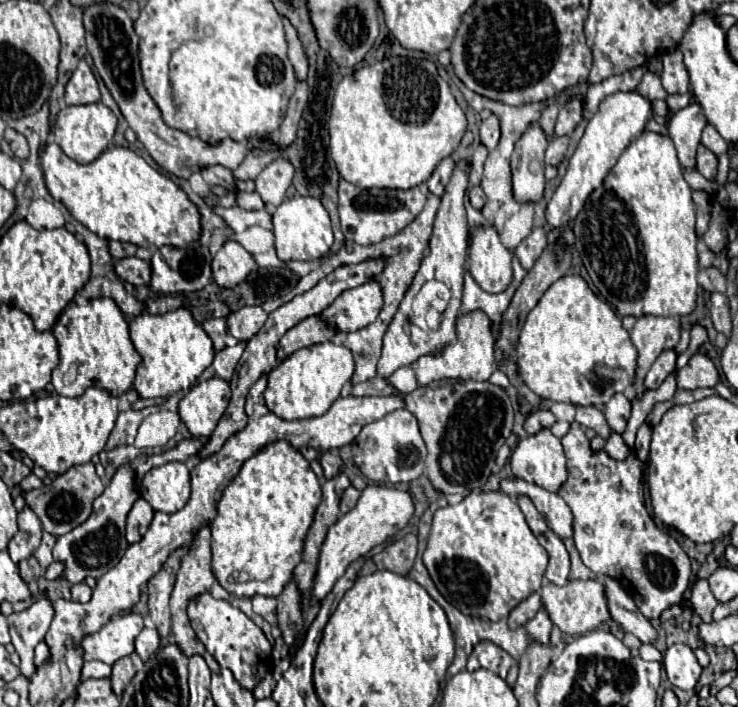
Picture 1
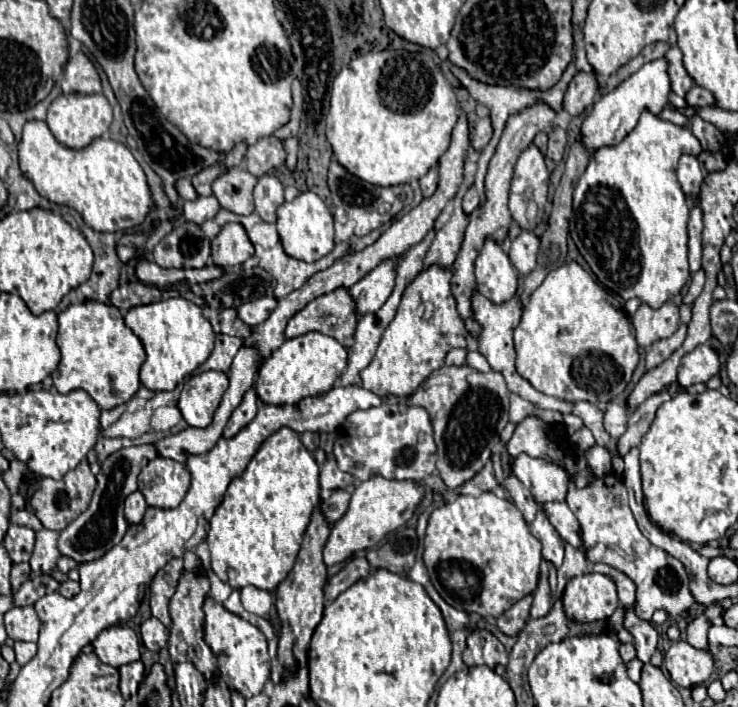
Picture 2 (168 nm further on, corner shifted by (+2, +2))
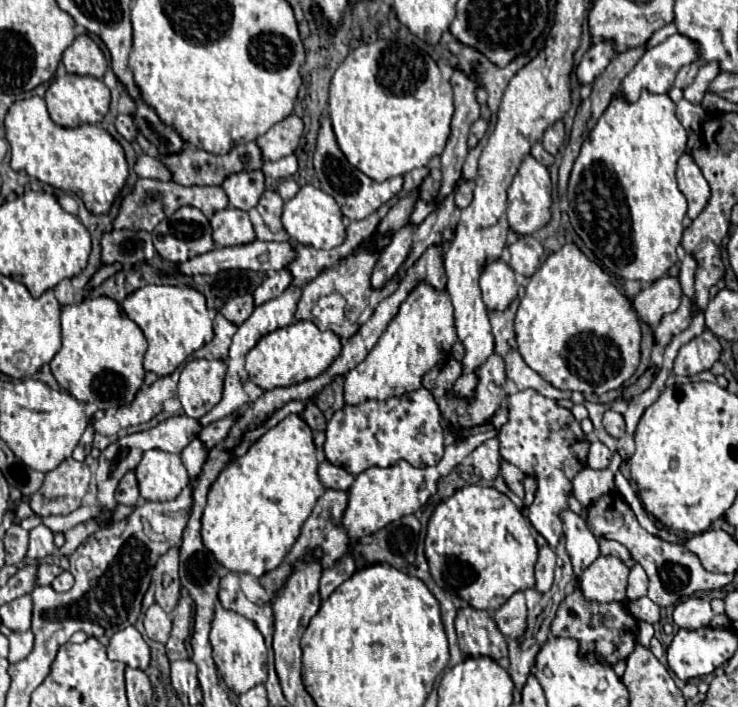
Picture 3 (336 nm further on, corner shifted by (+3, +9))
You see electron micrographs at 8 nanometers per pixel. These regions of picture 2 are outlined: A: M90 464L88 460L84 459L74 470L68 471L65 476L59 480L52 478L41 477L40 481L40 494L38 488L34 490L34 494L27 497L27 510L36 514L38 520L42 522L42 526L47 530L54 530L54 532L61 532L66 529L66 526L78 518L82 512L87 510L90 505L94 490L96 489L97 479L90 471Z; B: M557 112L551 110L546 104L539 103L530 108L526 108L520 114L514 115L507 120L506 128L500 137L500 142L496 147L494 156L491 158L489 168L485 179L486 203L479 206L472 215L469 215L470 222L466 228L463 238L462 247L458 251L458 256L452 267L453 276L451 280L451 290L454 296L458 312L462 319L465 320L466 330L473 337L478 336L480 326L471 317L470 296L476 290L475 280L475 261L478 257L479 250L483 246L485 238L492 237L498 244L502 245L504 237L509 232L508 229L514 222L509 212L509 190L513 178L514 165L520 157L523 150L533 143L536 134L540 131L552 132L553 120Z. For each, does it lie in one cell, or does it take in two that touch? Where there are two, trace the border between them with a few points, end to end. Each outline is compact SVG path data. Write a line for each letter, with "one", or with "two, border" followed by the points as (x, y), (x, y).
A: one
B: one

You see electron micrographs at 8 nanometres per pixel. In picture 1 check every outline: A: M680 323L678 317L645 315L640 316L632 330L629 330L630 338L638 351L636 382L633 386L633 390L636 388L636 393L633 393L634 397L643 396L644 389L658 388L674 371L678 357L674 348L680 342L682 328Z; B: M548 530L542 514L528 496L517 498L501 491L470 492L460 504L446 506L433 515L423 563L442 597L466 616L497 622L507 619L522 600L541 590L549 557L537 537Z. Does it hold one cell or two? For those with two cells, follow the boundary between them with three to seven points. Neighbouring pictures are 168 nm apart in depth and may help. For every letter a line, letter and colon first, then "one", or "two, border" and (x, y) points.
A: two, border (673, 349), (665, 348), (647, 369), (642, 379), (642, 385), (645, 388)
B: two, border (516, 498), (517, 506), (523, 514), (525, 522), (536, 537)

